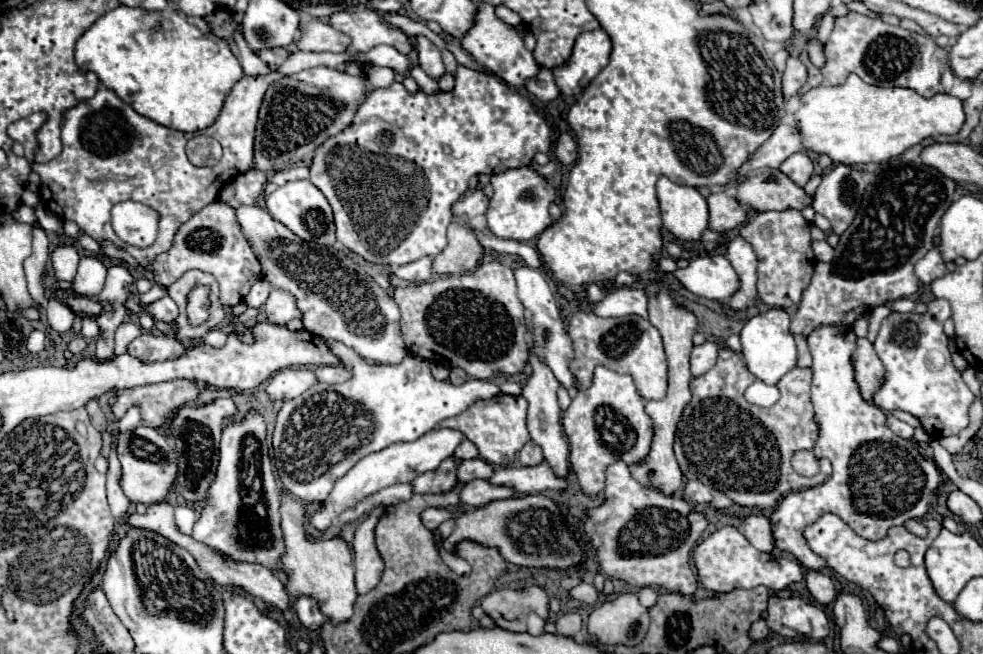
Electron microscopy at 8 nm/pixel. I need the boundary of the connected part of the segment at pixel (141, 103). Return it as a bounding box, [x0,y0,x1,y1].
[76,4,244,132]

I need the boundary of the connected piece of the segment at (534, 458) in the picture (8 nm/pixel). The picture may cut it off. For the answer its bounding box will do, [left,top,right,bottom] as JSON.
[518,442,542,466]

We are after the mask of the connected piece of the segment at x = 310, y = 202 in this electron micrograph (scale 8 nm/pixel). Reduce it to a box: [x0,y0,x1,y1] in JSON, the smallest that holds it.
[266,180,336,246]

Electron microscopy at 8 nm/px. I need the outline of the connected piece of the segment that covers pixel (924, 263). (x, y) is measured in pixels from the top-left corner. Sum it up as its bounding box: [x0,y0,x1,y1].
[914,248,948,284]

